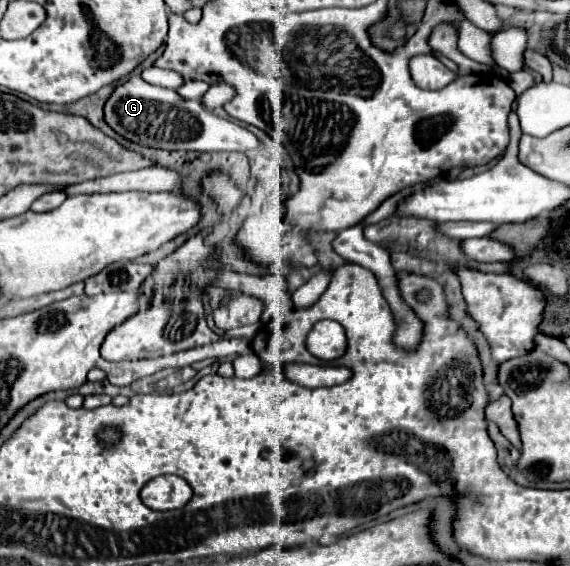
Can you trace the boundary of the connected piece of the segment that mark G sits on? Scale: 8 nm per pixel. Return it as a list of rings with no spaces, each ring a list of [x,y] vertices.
[[[133,76],[115,88],[115,92],[105,104],[105,120],[117,134],[151,148],[197,152],[247,152],[259,146],[255,134],[227,118],[217,116],[215,112],[205,110],[201,100],[185,100],[175,90],[147,84],[141,76]]]

